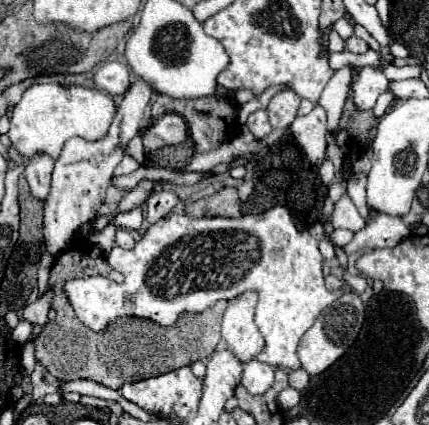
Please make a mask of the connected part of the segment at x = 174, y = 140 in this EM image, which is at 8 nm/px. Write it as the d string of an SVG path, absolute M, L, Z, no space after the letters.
M163 114L153 120L153 124L143 132L145 154L151 156L155 150L165 146L175 146L185 142L189 130L187 122L179 114Z

